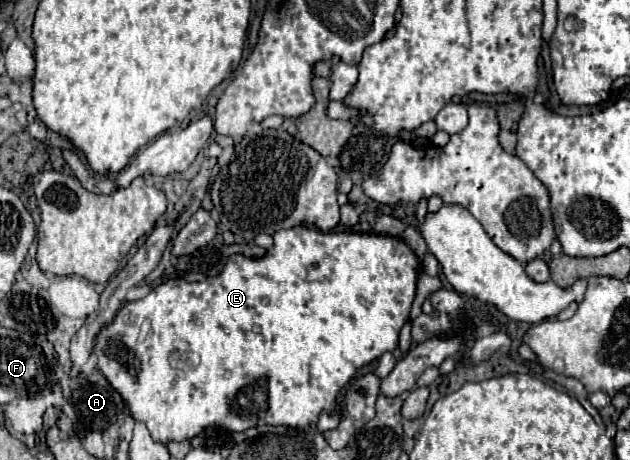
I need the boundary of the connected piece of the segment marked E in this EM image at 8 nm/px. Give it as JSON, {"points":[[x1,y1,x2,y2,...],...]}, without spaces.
{"points":[[308,226,282,230,274,234,274,246,262,258,246,258,242,254,230,256,224,270,218,276,194,284,182,278,168,280,156,286,144,300,122,306,114,322,102,328,102,332,96,338,94,350,98,354,98,368,108,378,112,388,120,392,130,414,148,426,154,440,164,444,170,440,192,440,204,428,214,428,214,426,230,432,244,432,252,426,262,426,262,424,310,430,316,428,322,410,334,412,338,408,336,406,338,392,348,384,348,380,356,374,356,370,378,360,384,352,394,352,398,348,400,328,410,320,410,306,416,294,418,274,420,274,420,260,400,238,394,236,322,232,318,228,308,228]]}

